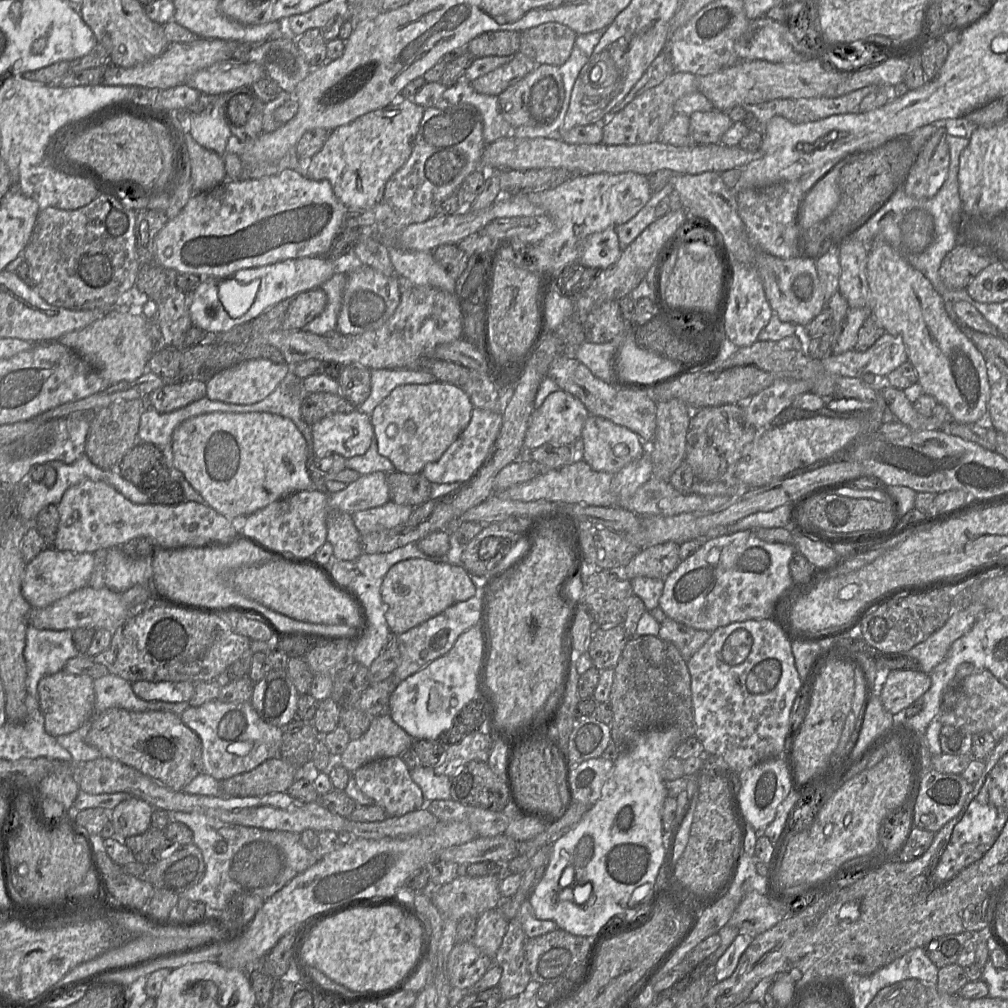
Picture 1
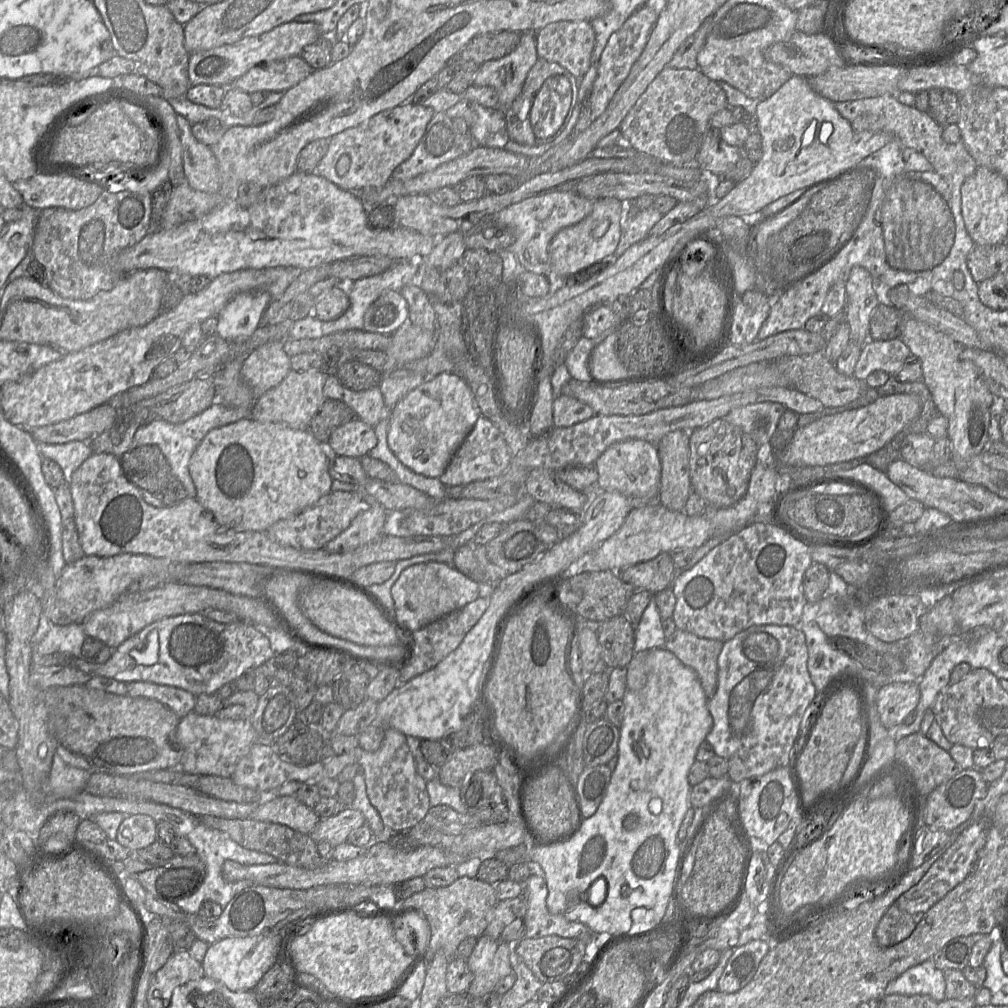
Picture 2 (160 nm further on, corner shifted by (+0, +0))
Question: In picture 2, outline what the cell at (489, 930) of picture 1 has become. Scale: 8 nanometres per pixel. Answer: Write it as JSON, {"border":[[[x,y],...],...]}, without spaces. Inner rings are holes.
{"border":[[[483,934],[468,957],[467,965],[473,980],[467,994],[474,998],[494,998],[494,987],[512,972],[510,952],[514,944],[496,941]]]}

